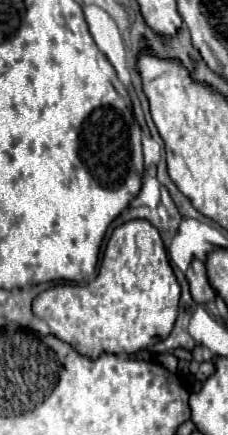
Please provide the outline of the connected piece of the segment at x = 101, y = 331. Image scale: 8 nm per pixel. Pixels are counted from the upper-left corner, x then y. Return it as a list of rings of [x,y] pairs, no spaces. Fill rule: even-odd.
[[[135,219],[119,225],[113,231],[103,255],[101,269],[93,281],[81,285],[57,284],[39,293],[33,301],[33,313],[49,325],[51,335],[69,343],[83,357],[97,359],[103,353],[133,355],[145,347],[151,347],[167,339],[179,315],[179,295],[181,289],[169,265],[167,251],[159,237],[159,231],[149,221]]]

